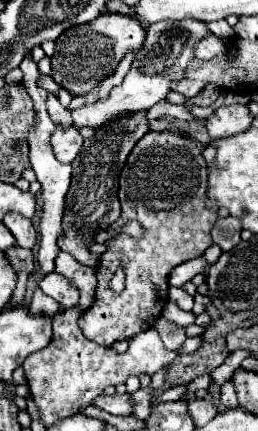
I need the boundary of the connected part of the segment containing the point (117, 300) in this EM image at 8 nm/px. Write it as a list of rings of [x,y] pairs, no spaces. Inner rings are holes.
[[[147,132],[135,144],[119,176],[121,216],[107,230],[119,232],[119,222],[139,220],[145,234],[141,240],[117,234],[107,242],[107,252],[99,258],[97,266],[99,282],[95,302],[79,318],[79,326],[91,342],[111,346],[153,328],[167,302],[169,272],[187,260],[203,256],[203,252],[213,244],[211,228],[217,220],[217,210],[205,206],[205,190],[205,158],[201,156],[201,144],[197,140],[181,138],[171,132]],[[119,252],[123,252],[123,258]],[[119,264],[125,270],[123,292],[115,292],[109,286]]]

